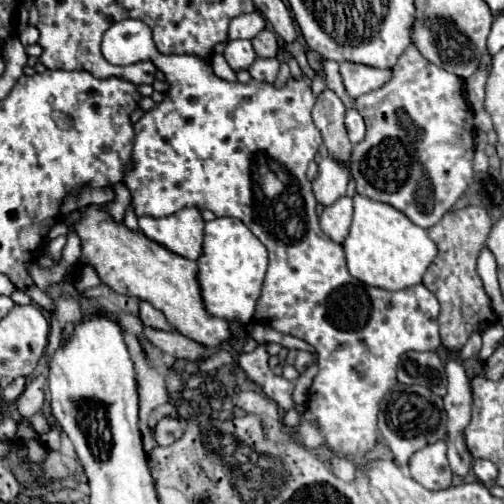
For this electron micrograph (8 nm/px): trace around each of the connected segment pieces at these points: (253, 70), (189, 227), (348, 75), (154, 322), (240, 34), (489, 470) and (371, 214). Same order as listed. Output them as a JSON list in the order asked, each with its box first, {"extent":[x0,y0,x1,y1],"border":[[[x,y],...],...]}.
[{"extent":[249,58,279,82],"border":[[[257,58],[249,66],[251,78],[261,80],[261,82],[275,82],[277,72],[279,72],[279,60],[277,58]]]},{"extent":[139,208,205,260],"border":[[[181,208],[165,218],[139,218],[139,228],[147,238],[189,260],[197,260],[201,256],[203,226],[205,222],[197,208]]]},{"extent":[341,62,391,98],"border":[[[341,62],[341,76],[349,96],[357,98],[365,92],[377,90],[383,84],[387,84],[391,80],[391,70],[369,68],[365,64],[353,64],[353,62]]]},{"extent":[139,302,173,330],"border":[[[141,302],[141,308],[139,308],[139,318],[145,326],[149,328],[157,328],[157,330],[173,330],[173,326],[167,322],[165,314],[161,310],[157,310],[153,304],[149,302]]]},{"extent":[229,12,265,40],"border":[[[249,12],[249,14],[241,14],[235,16],[229,24],[229,38],[237,40],[237,38],[247,38],[251,40],[253,36],[257,36],[261,30],[265,28],[265,18],[259,12]]]},{"extent":[473,460,497,482],"border":[[[475,460],[475,464],[473,464],[473,470],[475,470],[475,476],[481,480],[481,482],[495,482],[495,478],[497,478],[497,470],[495,470],[495,466],[493,466],[493,462],[485,462],[485,460]]]},{"extent":[343,196,437,290],"border":[[[353,196],[355,214],[349,234],[343,240],[349,274],[369,286],[383,290],[401,290],[421,282],[427,266],[437,256],[435,242],[427,236],[427,230],[413,224],[403,212],[389,204],[371,200],[367,196]]]}]

